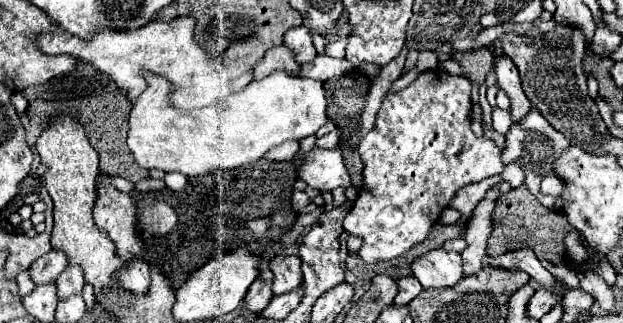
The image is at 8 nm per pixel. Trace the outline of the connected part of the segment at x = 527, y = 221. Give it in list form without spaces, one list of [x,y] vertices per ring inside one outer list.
[[[519,186],[497,198],[497,208],[493,210],[493,232],[489,236],[487,252],[489,256],[501,256],[511,250],[531,248],[535,250],[539,260],[549,260],[559,264],[567,260],[563,240],[569,230],[573,228],[563,214],[541,206],[539,200],[531,192],[527,192],[525,186]]]

